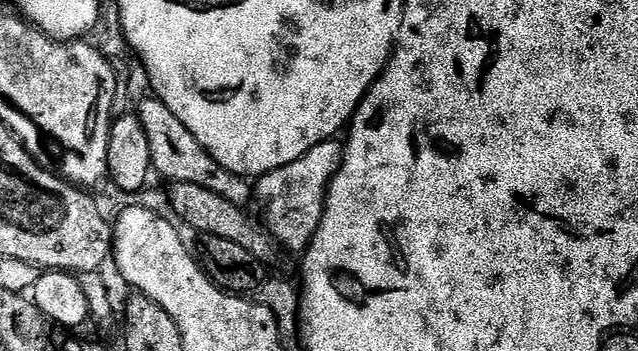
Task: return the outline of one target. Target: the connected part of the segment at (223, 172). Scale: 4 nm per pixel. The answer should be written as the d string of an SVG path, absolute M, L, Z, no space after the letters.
M149 99L137 101L136 115L144 126L144 134L148 138L151 169L157 175L159 172L166 182L196 182L196 186L204 186L204 190L212 190L220 194L220 198L228 198L228 202L249 205L249 200L250 203L252 200L251 181L245 176L232 174L224 166L220 166L220 162L216 162L216 158L212 158L208 150L204 150L204 146L196 142L188 126L184 126L184 122L180 122L180 118L176 118L176 114L172 114L172 110L168 110L168 106L164 106L162 100Z

